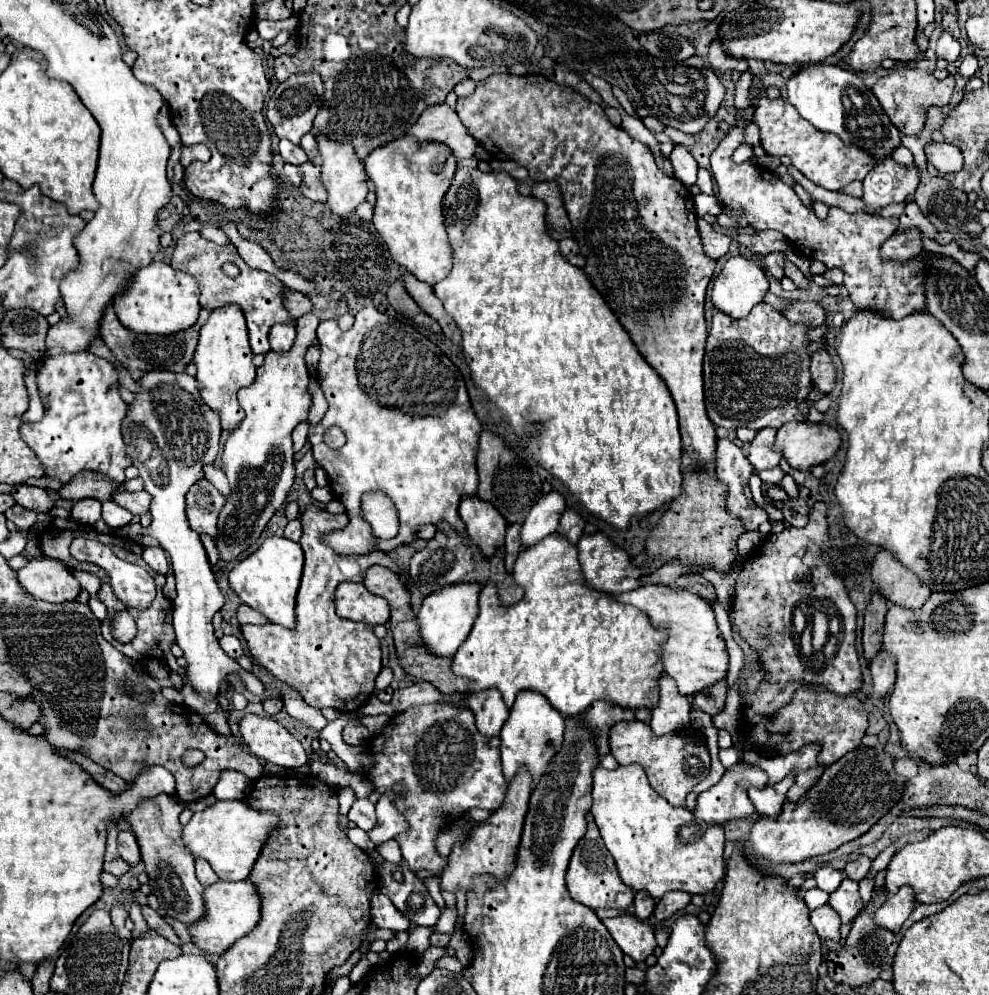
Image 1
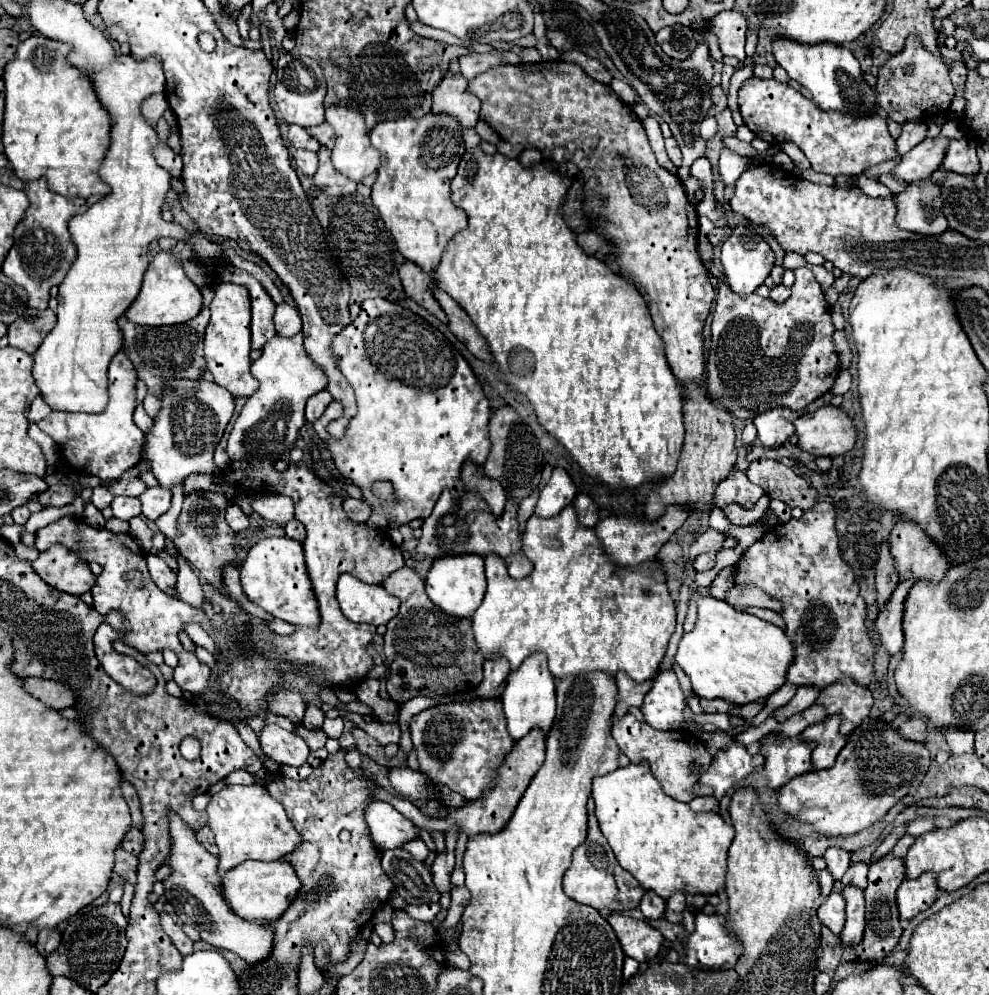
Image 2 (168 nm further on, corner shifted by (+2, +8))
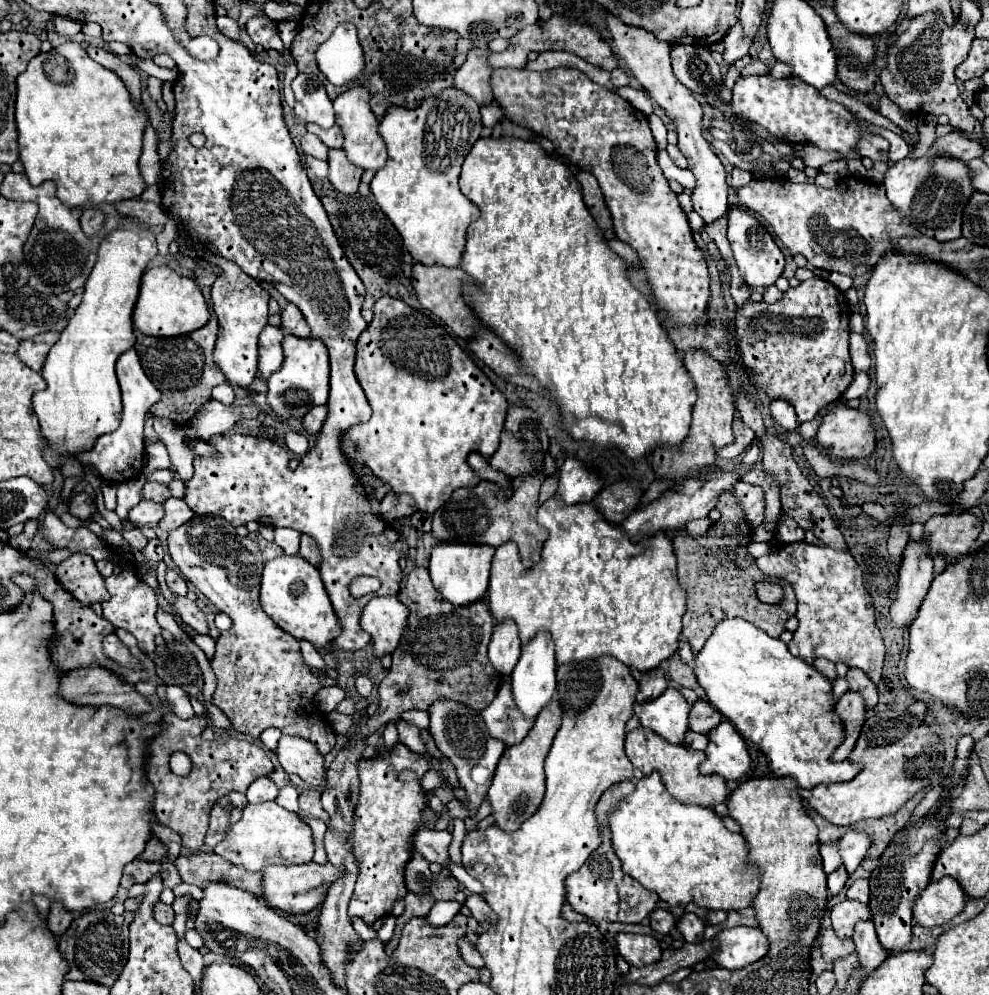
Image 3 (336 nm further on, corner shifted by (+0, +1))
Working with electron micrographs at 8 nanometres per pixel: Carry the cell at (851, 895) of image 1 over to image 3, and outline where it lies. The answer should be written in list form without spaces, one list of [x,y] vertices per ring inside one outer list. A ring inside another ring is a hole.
[[[870,919],[856,923],[852,941],[856,945],[856,953],[858,953],[858,959],[862,965],[862,977],[860,979],[866,979],[876,967],[880,967],[884,963],[888,953],[880,947],[874,925]]]

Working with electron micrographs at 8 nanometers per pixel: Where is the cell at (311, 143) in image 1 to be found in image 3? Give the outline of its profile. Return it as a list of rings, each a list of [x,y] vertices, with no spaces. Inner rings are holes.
[[[310,123],[310,125],[308,125],[308,131],[314,133],[314,135],[318,135],[318,137],[322,139],[322,143],[328,145],[328,147],[336,147],[336,149],[342,147],[342,131],[340,131],[338,125],[334,125],[334,127],[330,127],[330,129],[322,129],[322,127]]]

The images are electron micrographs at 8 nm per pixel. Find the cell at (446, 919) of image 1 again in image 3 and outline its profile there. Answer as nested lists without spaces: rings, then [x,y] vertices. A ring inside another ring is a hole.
[[[436,701],[430,709],[430,733],[432,737],[436,739],[436,745],[438,749],[452,761],[452,765],[456,767],[456,775],[458,775],[458,781],[460,781],[460,787],[466,789],[466,795],[468,795],[468,805],[462,805],[460,801],[452,799],[446,807],[448,807],[448,813],[450,817],[454,819],[472,819],[480,805],[482,805],[482,799],[484,799],[484,793],[488,791],[488,785],[492,781],[492,775],[494,775],[494,769],[498,765],[498,759],[504,751],[504,743],[502,741],[496,741],[488,735],[478,711],[470,709],[470,707],[464,707],[456,701]]]

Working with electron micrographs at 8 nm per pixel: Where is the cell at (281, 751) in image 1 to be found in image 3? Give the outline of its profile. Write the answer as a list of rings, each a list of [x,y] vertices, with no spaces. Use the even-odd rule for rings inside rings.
[[[282,735],[278,741],[276,757],[286,773],[294,773],[300,779],[304,779],[308,785],[318,787],[326,785],[324,781],[324,755],[318,753],[318,749],[300,737]]]

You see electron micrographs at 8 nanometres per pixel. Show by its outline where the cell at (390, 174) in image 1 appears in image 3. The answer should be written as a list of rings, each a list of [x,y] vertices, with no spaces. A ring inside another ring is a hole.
[[[448,87],[440,97],[424,101],[418,109],[388,109],[378,131],[388,147],[388,161],[370,183],[378,207],[396,225],[414,261],[422,265],[458,265],[466,229],[480,217],[478,207],[458,187],[460,167],[482,131],[480,107],[472,97]]]

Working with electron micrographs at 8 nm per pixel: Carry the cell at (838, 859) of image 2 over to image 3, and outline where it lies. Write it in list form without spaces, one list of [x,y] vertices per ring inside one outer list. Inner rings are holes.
[[[848,831],[840,841],[838,841],[838,849],[840,849],[840,857],[842,857],[842,865],[846,869],[846,873],[854,873],[856,867],[862,863],[862,859],[866,857],[866,851],[870,847],[870,839],[866,833],[856,833],[856,831]]]

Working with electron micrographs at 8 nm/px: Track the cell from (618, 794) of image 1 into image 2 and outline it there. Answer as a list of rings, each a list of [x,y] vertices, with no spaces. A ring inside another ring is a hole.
[[[648,762],[618,768],[592,782],[592,796],[596,800],[596,818],[602,834],[614,850],[618,864],[628,870],[642,888],[656,892],[660,898],[670,898],[674,892],[684,894],[718,894],[726,888],[726,856],[734,840],[734,828],[714,812],[694,812],[688,804],[664,794],[658,780],[652,776]]]

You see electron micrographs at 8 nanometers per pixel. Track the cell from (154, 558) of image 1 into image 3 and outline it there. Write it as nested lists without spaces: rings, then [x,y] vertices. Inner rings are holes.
[[[172,593],[172,599],[174,599],[174,609],[180,613],[180,617],[186,625],[196,629],[198,633],[208,633],[208,623],[194,601],[190,601],[188,597],[176,595],[176,593]]]

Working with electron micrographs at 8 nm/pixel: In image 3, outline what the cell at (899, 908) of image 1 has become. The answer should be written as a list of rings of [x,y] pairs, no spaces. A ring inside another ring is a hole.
[[[942,877],[938,883],[930,883],[924,891],[920,891],[920,897],[916,897],[916,903],[912,905],[914,921],[922,927],[942,925],[958,915],[964,903],[966,895],[958,881],[952,877]]]

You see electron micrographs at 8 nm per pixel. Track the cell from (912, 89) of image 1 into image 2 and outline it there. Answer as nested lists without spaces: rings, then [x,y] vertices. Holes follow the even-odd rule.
[[[918,34],[906,38],[904,48],[886,60],[878,72],[876,100],[886,110],[888,118],[902,124],[908,120],[930,120],[940,112],[946,112],[954,98],[954,86],[948,76],[948,66],[940,56],[930,54],[920,42]]]

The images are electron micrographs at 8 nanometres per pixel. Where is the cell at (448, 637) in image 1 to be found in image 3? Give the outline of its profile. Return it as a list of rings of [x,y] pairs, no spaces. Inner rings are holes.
[[[438,543],[432,549],[430,557],[430,579],[434,587],[440,591],[440,595],[456,605],[472,605],[480,601],[488,589],[488,579],[490,579],[490,561],[492,561],[494,549],[488,545],[460,545],[460,543]]]

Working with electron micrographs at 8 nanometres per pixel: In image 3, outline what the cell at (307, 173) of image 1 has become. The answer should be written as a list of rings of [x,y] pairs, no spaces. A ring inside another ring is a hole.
[[[330,149],[328,165],[330,165],[328,181],[334,185],[334,189],[344,195],[354,195],[358,191],[362,171],[352,163],[348,163],[342,149]]]

